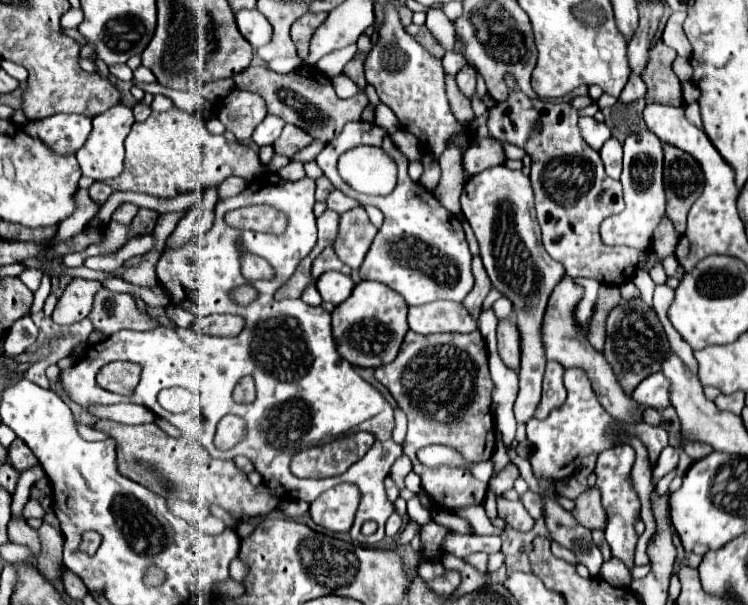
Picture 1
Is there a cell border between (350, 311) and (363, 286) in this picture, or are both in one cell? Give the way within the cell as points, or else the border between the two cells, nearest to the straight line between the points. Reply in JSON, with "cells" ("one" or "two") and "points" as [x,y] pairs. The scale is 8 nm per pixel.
{"cells":"one","points":[[359,300]]}

